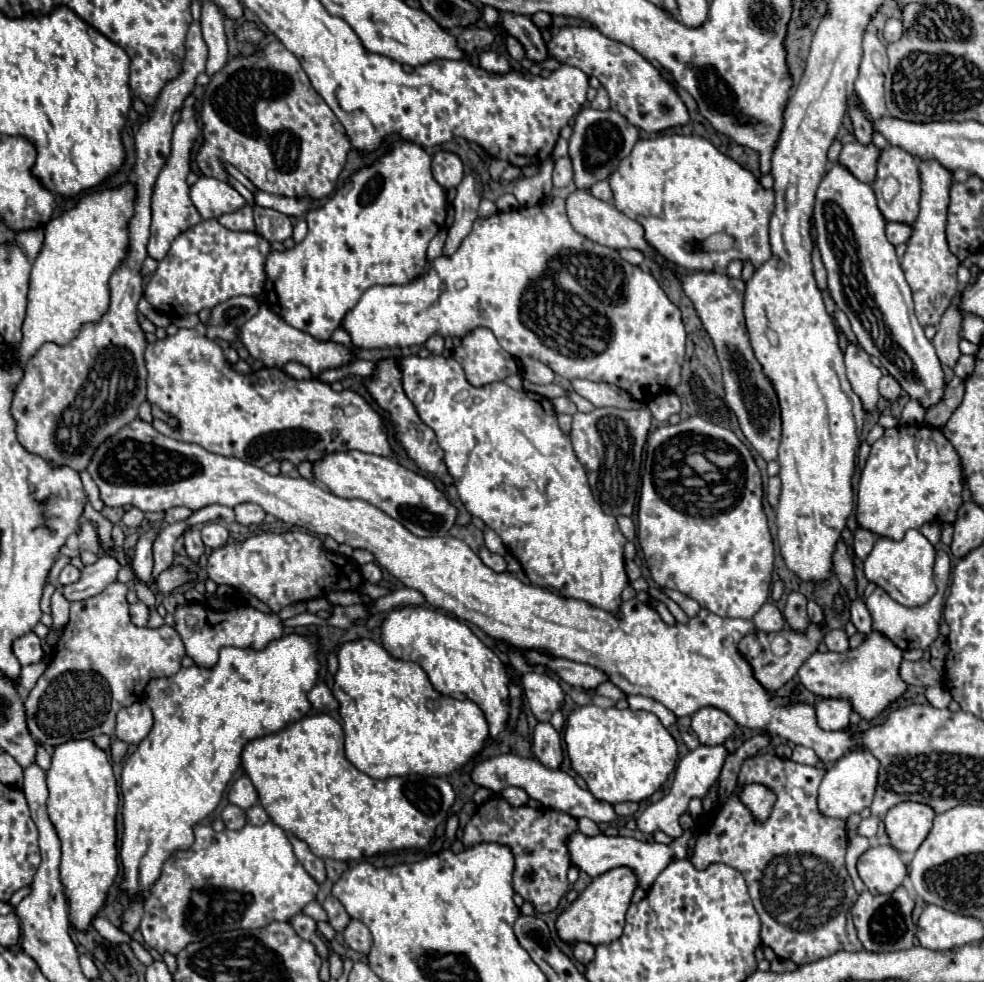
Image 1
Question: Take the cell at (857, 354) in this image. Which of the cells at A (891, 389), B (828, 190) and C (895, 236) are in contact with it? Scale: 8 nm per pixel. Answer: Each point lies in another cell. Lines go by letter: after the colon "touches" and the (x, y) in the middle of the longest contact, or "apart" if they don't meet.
A: touches (878, 384)
B: touches (865, 350)
C: apart

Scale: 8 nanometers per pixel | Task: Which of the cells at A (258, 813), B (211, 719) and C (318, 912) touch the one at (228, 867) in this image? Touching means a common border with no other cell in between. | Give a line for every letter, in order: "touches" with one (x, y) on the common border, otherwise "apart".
A: touches (257, 825)
B: touches (170, 855)
C: touches (309, 903)

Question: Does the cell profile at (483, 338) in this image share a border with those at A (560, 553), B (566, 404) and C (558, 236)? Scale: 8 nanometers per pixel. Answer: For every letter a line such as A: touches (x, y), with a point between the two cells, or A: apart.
A: touches (467, 379)
B: apart
C: touches (495, 337)

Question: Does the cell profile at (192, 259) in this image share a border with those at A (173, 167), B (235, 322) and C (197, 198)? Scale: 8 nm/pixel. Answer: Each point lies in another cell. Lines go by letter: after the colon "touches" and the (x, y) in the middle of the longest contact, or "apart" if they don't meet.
A: touches (178, 235)
B: touches (234, 297)
C: touches (211, 218)

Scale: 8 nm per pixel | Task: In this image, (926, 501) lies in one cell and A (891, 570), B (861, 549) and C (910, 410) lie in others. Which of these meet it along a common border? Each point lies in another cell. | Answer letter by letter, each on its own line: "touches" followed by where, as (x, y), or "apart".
A: touches (898, 539)
B: touches (868, 529)
C: touches (911, 424)

